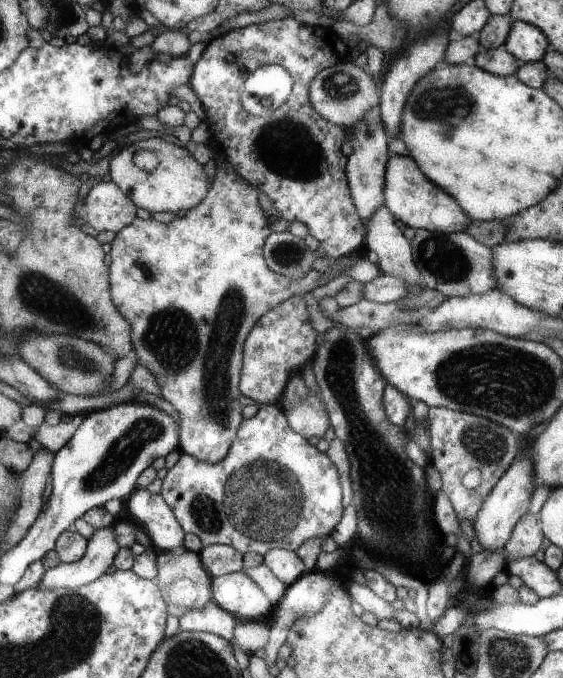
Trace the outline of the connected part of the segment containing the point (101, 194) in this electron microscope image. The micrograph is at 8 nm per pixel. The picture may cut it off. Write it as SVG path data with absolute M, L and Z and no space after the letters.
M99 179L82 203L82 222L98 232L110 231L116 234L136 218L137 206L112 181Z

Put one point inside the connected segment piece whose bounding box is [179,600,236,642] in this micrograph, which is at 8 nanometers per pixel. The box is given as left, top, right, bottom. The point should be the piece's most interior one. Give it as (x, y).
(213, 619)

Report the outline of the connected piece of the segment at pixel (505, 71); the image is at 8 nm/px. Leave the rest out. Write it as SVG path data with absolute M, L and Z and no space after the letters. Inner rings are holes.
M502 45L492 50L481 49L471 63L489 73L510 77L516 74L525 62L516 58L507 47Z

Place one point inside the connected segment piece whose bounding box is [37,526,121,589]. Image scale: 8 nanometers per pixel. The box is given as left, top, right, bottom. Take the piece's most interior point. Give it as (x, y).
(102, 547)

